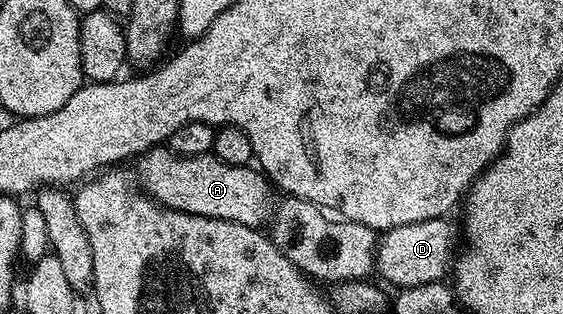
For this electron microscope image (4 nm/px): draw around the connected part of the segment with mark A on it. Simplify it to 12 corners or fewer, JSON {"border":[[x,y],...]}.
{"border":[[169,147],[135,162],[168,209],[260,227],[274,212],[259,168]]}

